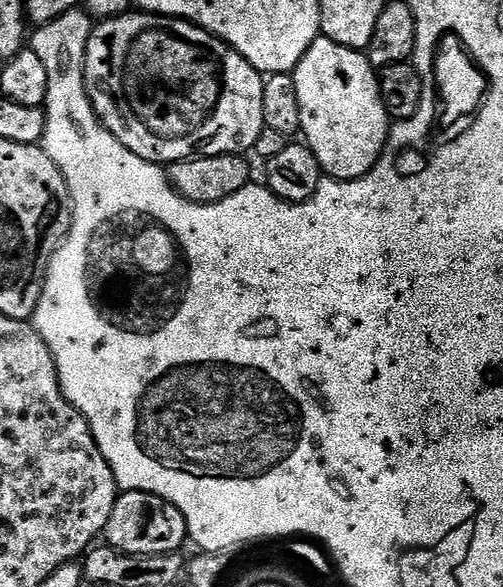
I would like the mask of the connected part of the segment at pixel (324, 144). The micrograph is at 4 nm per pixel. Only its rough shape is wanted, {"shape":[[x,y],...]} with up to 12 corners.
{"shape":[[319,35],[292,75],[332,180],[371,172],[392,121],[365,51]]}

